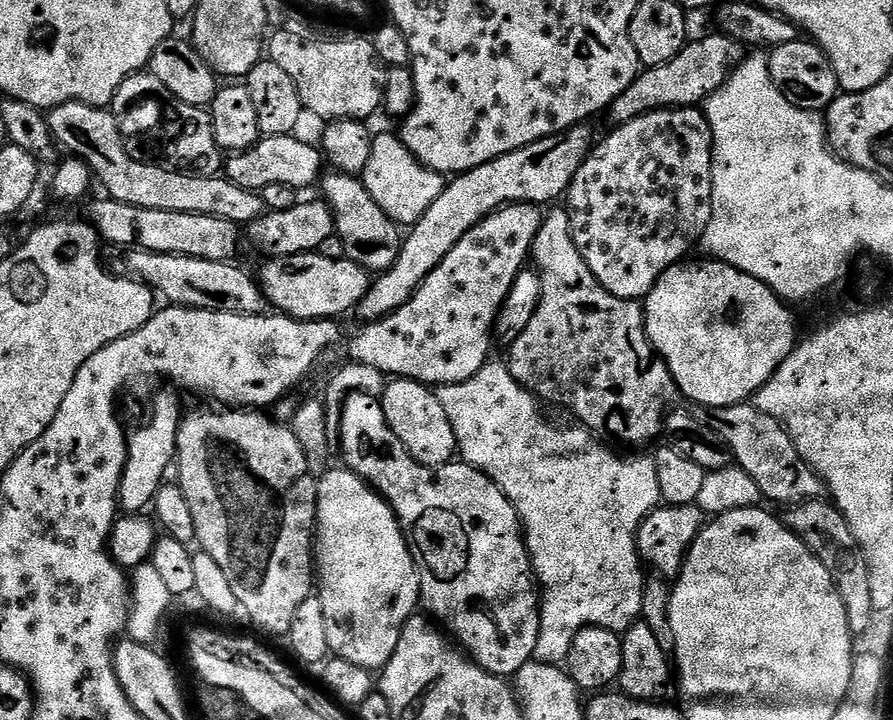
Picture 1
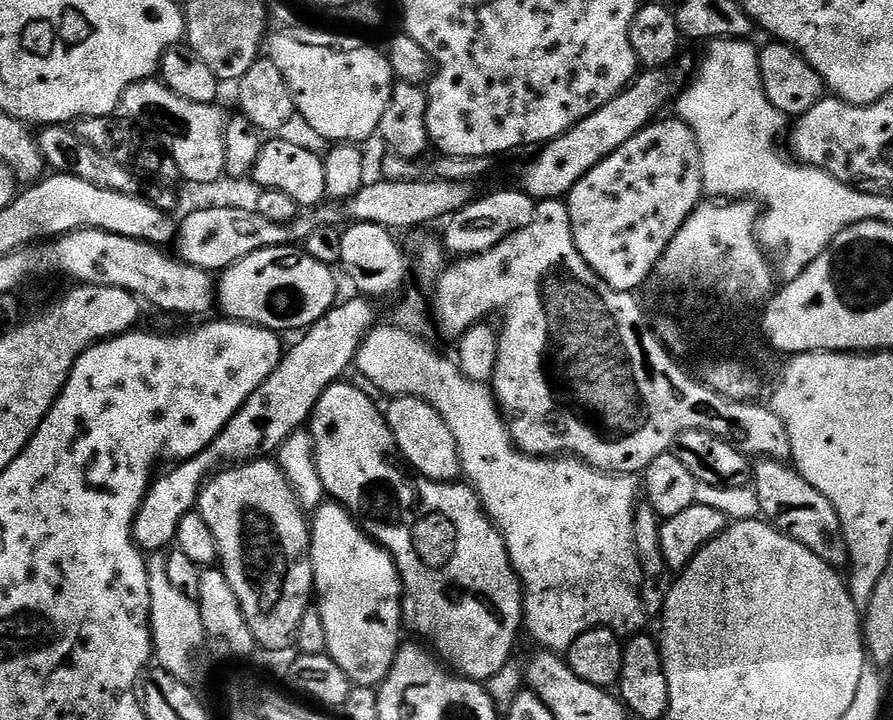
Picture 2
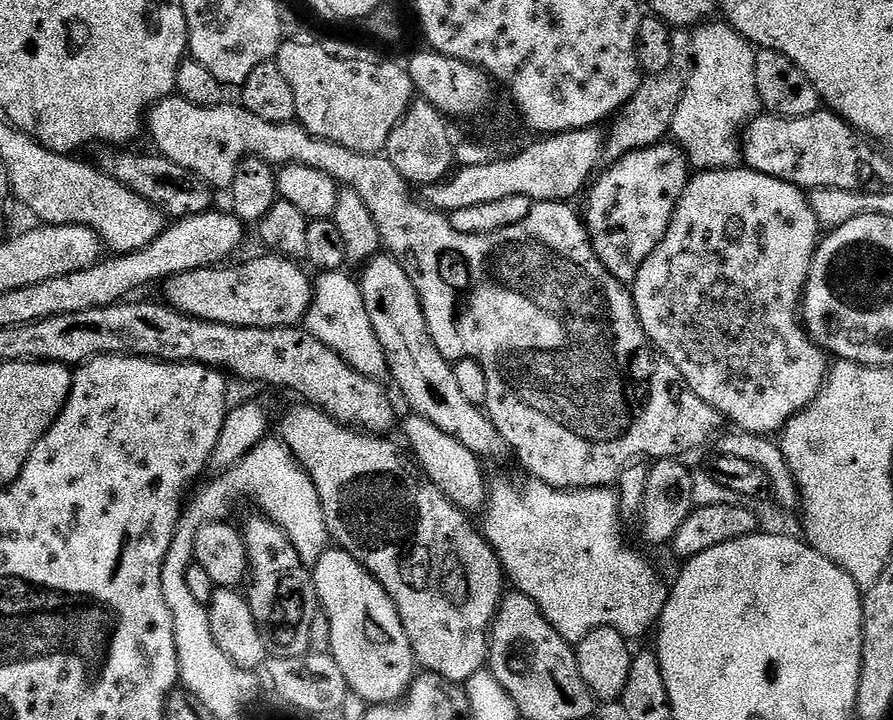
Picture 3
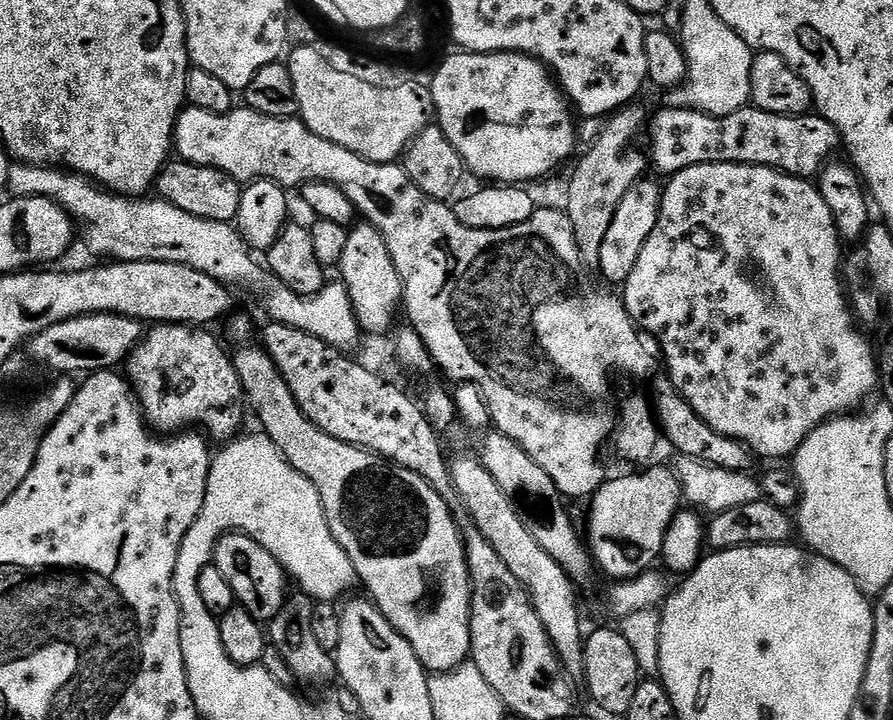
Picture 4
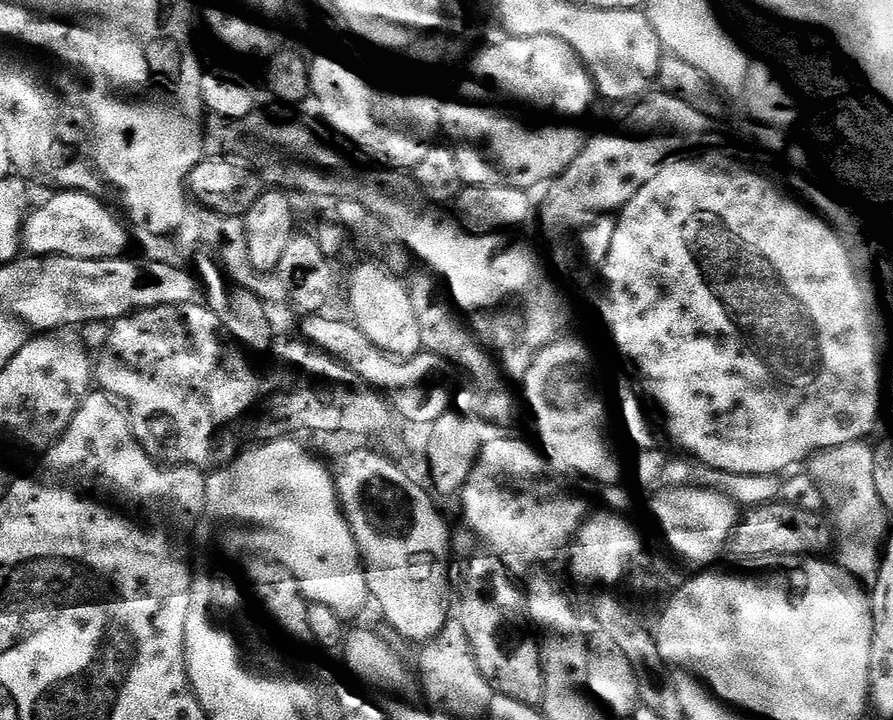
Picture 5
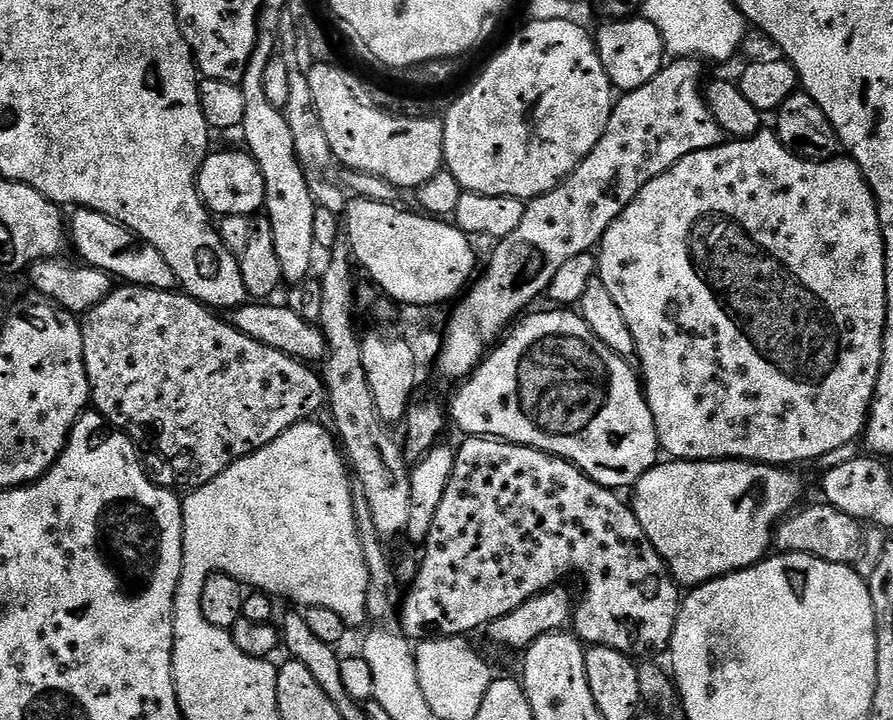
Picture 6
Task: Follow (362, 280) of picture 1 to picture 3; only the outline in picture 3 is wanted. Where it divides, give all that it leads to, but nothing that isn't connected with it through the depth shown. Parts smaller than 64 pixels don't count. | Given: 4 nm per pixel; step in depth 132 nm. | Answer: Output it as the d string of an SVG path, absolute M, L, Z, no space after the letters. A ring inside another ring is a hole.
M263 254L257 260L248 260L245 264L233 263L231 266L217 266L215 268L199 268L186 274L178 274L163 281L163 299L172 308L184 312L187 316L202 318L210 322L222 322L230 326L278 328L297 327L303 321L308 308L312 304L314 284L306 273L300 269L301 265L295 260L287 260L284 256Z

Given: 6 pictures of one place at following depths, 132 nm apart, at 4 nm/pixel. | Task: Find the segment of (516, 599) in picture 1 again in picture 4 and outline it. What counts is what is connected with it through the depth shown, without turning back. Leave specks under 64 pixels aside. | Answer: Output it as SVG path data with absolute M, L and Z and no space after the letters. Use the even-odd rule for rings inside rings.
M244 344L231 353L232 365L244 391L247 407L260 419L263 435L278 446L278 450L318 490L326 514L326 522L342 550L350 558L362 585L377 610L394 626L418 654L418 662L429 673L450 672L469 659L472 651L470 638L470 610L472 583L468 573L468 559L464 550L462 530L456 524L446 502L414 470L403 468L387 460L379 452L356 448L353 444L330 438L299 408L269 351L259 344Z

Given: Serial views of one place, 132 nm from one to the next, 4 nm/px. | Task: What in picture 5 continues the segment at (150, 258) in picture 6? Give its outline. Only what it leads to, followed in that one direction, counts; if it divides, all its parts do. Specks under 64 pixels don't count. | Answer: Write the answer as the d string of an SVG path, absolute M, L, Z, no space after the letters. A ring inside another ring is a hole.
M56 190L45 204L31 209L24 217L24 226L20 229L22 248L25 253L33 256L69 256L70 258L86 258L87 260L109 260L121 258L128 248L129 229L123 223L119 224L108 213L108 208L99 196L91 196L89 192L75 190Z

